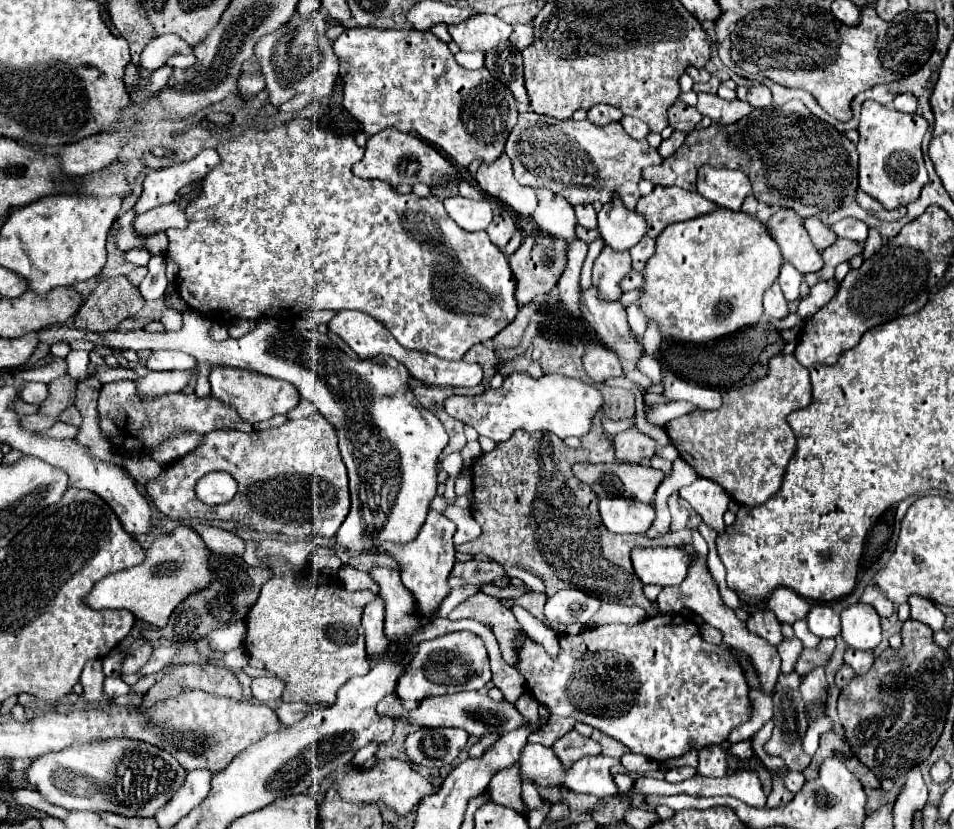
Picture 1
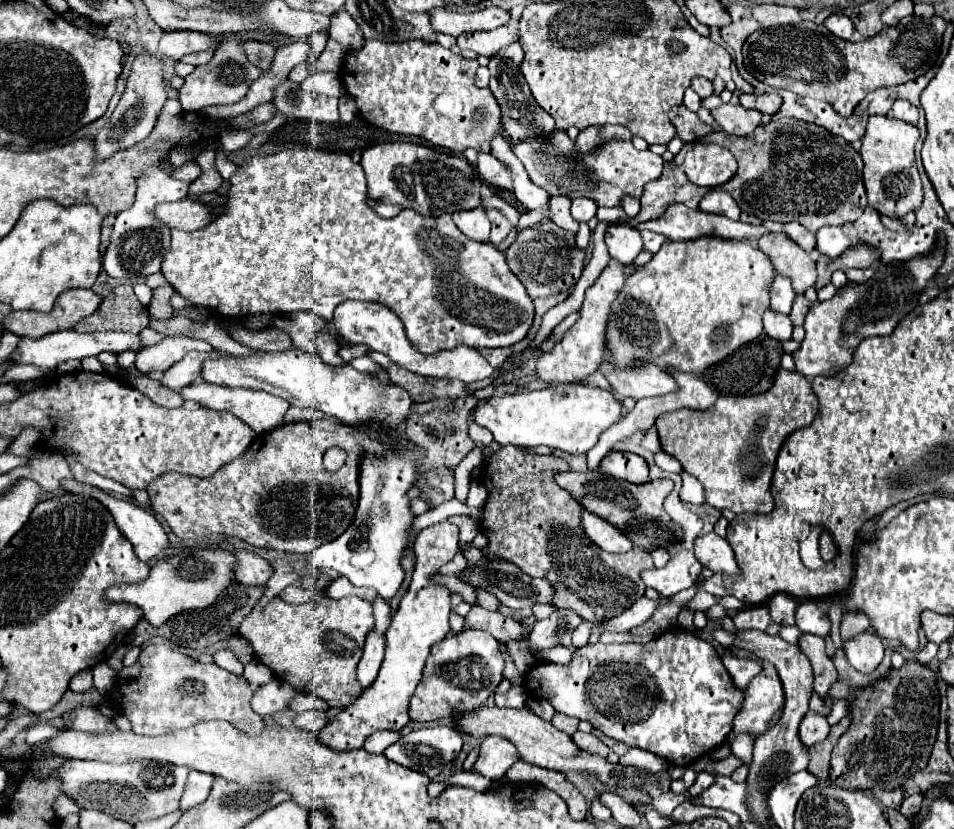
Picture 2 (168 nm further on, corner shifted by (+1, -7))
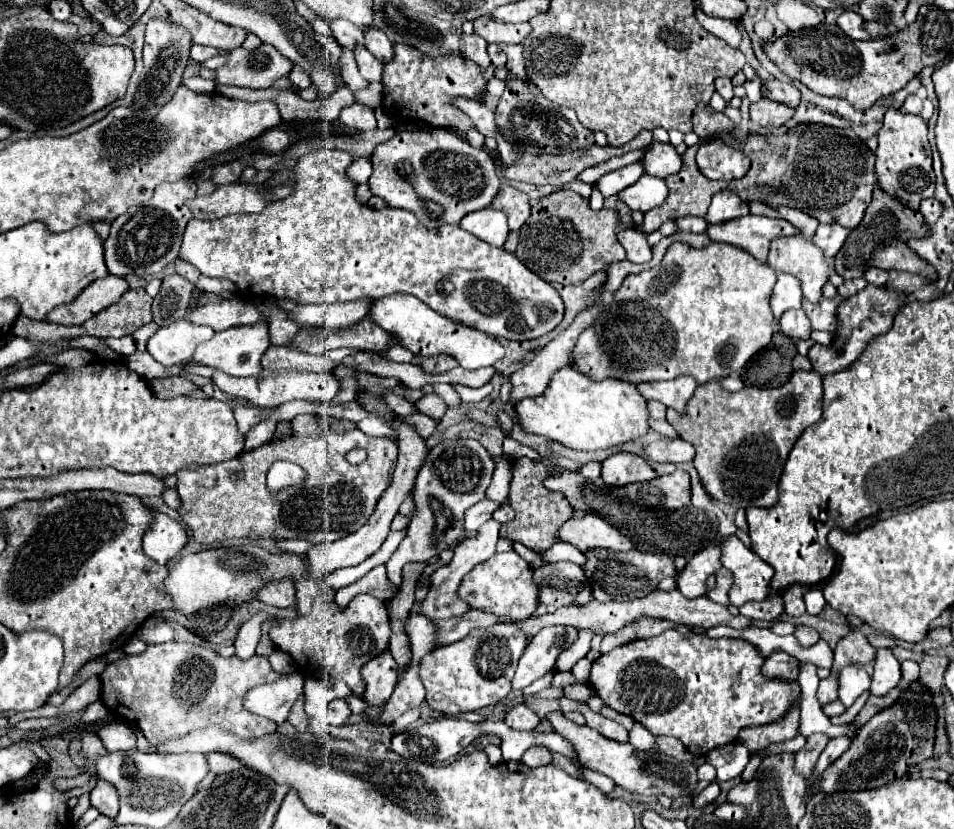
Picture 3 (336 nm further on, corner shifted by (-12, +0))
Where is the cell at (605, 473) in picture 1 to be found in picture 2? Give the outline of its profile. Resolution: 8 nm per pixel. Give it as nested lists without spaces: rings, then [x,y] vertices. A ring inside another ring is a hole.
[[[592,470],[592,472],[562,472],[556,476],[556,482],[558,486],[566,488],[582,504],[584,510],[590,510],[600,518],[606,518],[610,524],[618,526],[632,542],[636,542],[646,550],[654,550],[660,546],[670,550],[670,546],[674,546],[682,536],[680,526],[672,524],[670,516],[662,508],[664,498],[670,494],[674,486],[672,480],[662,478],[662,480],[650,480],[646,484],[630,484],[612,478],[608,474],[602,474],[600,470]]]

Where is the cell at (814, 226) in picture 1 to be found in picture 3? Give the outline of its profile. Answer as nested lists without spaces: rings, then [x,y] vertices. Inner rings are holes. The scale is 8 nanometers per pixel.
[[[779,207],[777,211],[779,211],[779,217],[793,223],[801,231],[803,237],[811,239],[811,235],[815,235],[815,229],[819,225],[819,221],[815,221],[815,217],[805,215],[803,211],[797,211],[797,209],[791,209],[791,207]]]

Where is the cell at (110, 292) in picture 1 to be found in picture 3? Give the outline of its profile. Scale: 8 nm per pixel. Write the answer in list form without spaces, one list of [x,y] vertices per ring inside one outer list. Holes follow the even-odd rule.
[[[129,289],[109,309],[97,313],[83,323],[91,337],[125,337],[133,335],[139,327],[151,323],[153,299],[145,289]]]

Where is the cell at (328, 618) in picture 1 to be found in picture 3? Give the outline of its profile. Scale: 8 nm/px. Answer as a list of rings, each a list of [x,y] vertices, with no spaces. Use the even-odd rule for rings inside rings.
[[[333,591],[321,593],[315,597],[313,611],[309,615],[297,615],[295,619],[283,619],[277,627],[269,631],[275,647],[289,653],[305,675],[323,671],[325,675],[343,679],[357,697],[363,695],[363,677],[361,667],[387,651],[391,627],[389,627],[389,613],[383,601],[371,595],[355,595],[351,603],[341,609],[335,607],[335,601],[329,597]]]

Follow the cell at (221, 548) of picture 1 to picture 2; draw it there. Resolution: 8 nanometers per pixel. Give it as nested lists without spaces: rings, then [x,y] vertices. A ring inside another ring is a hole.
[[[234,550],[232,552],[236,562],[234,562],[234,574],[238,582],[244,584],[266,584],[268,578],[272,576],[272,568],[268,564],[268,560],[264,560],[262,556],[248,552],[248,550]]]

